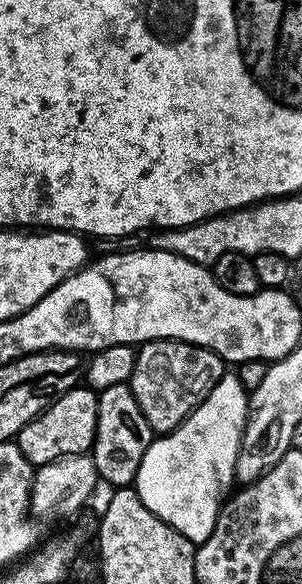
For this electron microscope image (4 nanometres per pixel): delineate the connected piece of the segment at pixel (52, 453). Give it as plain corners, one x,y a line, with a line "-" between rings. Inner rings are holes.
76,386
61,394
19,431
17,443
21,454
25,454
33,466
38,466
59,460
63,456
90,453
91,446
95,443
98,405
99,397
93,388

